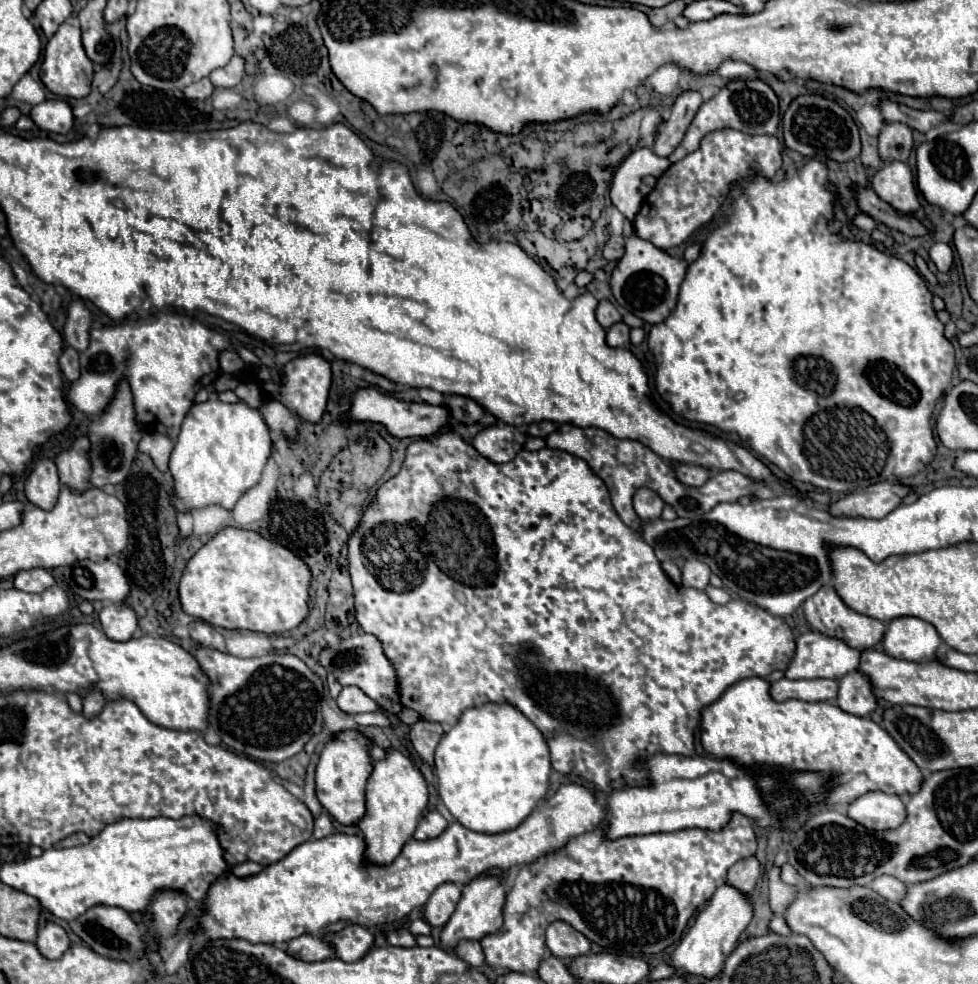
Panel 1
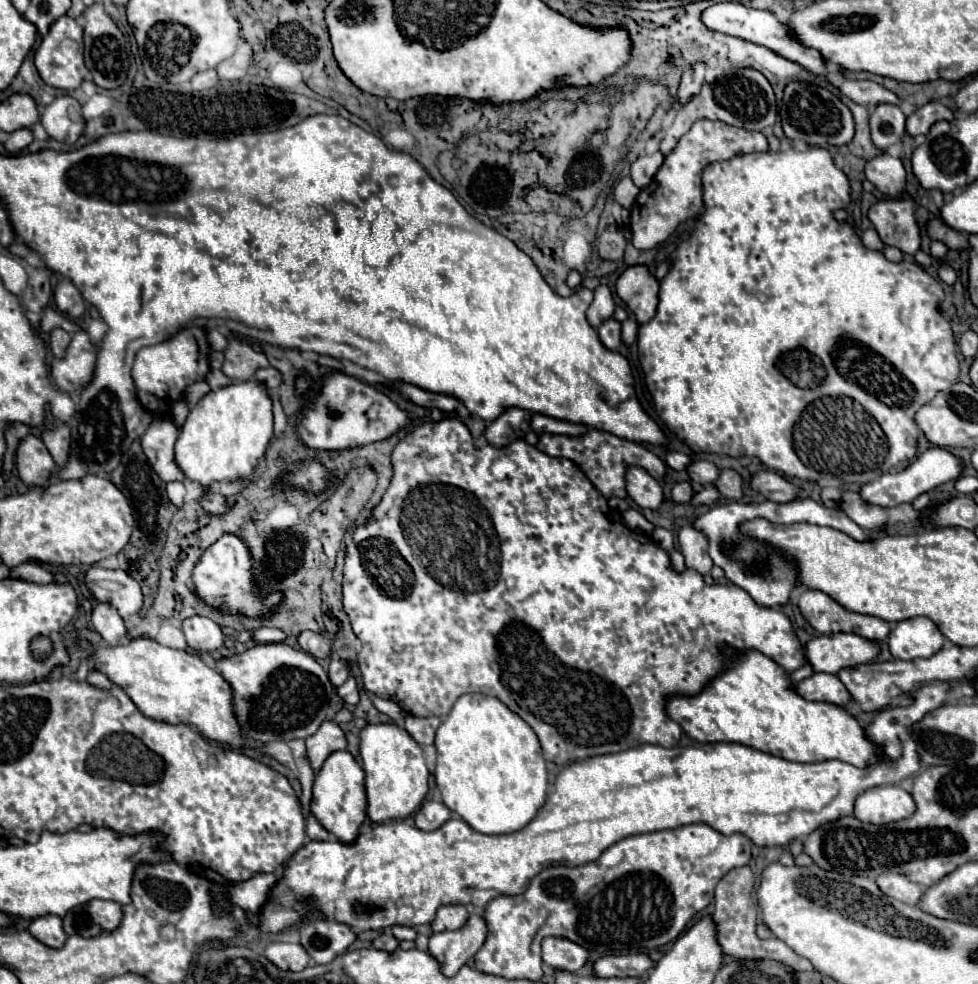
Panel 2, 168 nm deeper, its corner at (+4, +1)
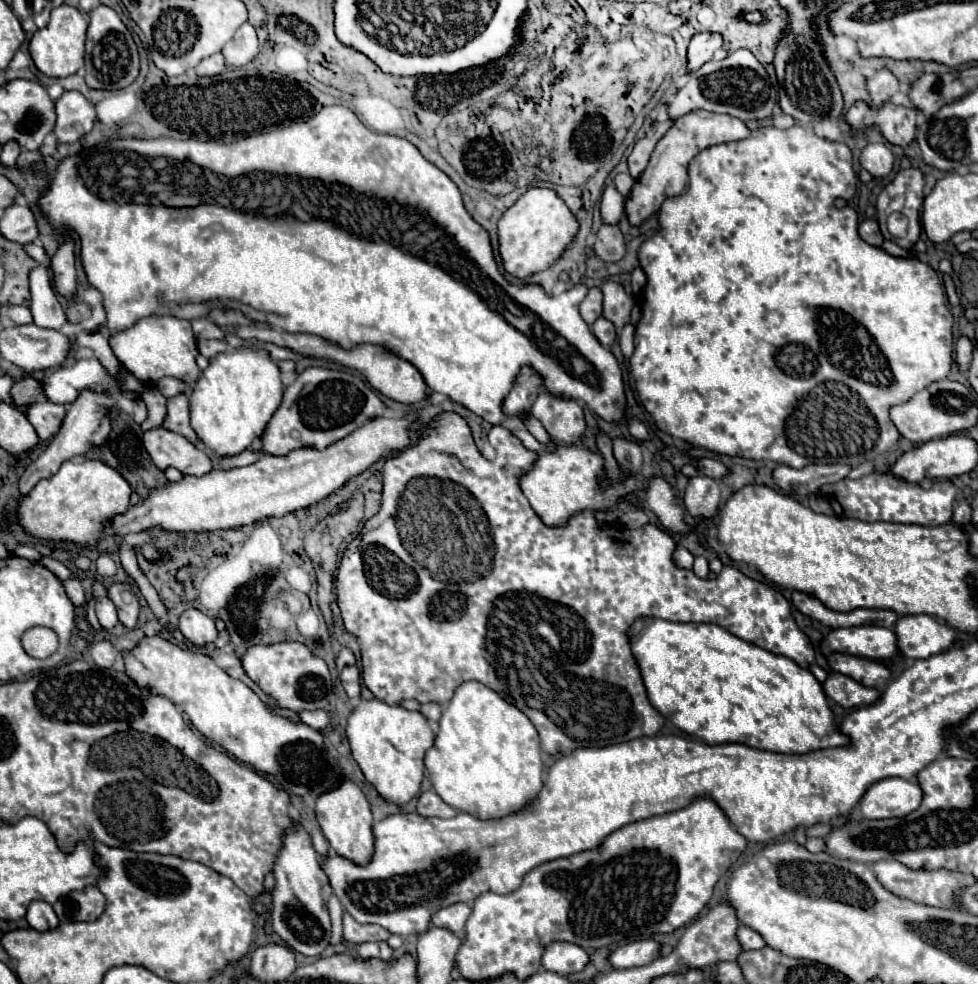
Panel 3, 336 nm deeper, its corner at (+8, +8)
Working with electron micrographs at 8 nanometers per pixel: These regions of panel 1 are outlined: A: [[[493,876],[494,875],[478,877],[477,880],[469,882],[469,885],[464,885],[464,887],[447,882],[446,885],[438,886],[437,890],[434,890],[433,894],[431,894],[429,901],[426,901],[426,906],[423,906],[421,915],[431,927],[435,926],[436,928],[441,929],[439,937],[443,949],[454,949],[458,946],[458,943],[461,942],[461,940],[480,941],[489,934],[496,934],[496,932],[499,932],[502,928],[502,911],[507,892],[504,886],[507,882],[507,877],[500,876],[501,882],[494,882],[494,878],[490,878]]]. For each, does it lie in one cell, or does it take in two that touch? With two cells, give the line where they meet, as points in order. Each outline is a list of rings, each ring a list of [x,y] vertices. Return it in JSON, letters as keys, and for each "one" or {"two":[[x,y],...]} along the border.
{"A":{"two":[[461,887],[461,896],[456,904],[456,909],[442,926],[442,929]]}}

